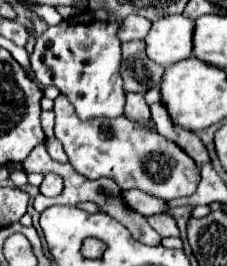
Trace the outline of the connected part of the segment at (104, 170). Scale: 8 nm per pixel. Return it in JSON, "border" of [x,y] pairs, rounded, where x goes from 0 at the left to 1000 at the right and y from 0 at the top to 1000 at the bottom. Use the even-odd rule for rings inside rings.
{"border":[[[269,353],[242,368],[242,519],[278,541],[304,617],[392,677],[489,669],[542,714],[612,707],[683,744],[736,752],[744,737],[841,737],[877,699],[868,617],[753,526],[727,526],[692,496],[656,496],[639,474],[568,459],[551,436],[498,451],[392,451],[357,459],[304,376]]]}

